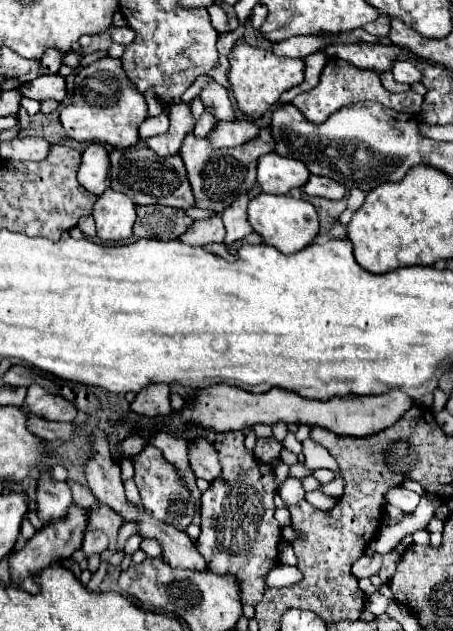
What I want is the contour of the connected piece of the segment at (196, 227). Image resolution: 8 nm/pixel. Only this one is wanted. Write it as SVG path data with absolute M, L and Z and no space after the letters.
M213 216L207 220L195 220L185 234L179 236L181 242L189 246L205 246L205 244L223 244L225 242L225 226L221 216Z

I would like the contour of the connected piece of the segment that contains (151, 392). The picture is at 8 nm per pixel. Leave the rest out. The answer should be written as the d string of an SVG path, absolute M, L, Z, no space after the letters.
M151 384L141 394L135 396L135 402L131 404L131 410L141 416L167 416L171 412L169 408L169 386L167 384Z

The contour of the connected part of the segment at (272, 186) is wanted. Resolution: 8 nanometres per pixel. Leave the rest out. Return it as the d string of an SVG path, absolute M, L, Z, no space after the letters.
M269 152L259 158L257 182L267 194L289 194L291 188L299 188L309 180L309 170L303 162L293 158L283 158Z

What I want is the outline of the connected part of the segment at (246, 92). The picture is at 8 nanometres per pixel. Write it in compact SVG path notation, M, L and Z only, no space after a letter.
M235 44L227 58L229 58L229 64L231 64L229 82L231 82L231 88L233 88L237 106L245 116L251 116L251 118L263 116L275 102L279 102L279 96L285 90L303 82L305 64L299 58L277 56L271 50L255 48L255 46L249 46L249 44Z

